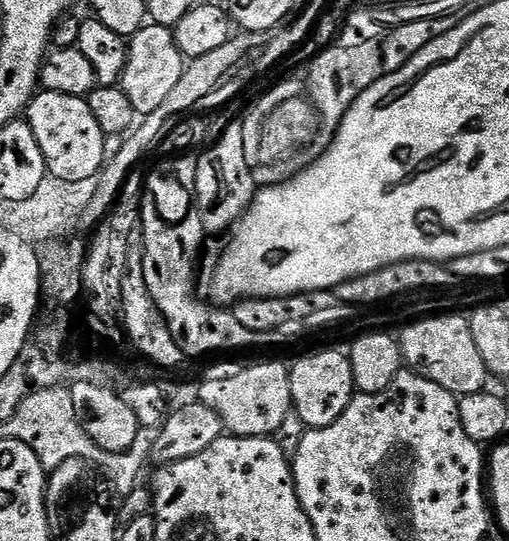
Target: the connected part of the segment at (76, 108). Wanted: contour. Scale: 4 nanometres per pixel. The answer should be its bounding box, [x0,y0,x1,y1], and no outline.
[24,90,108,181]

